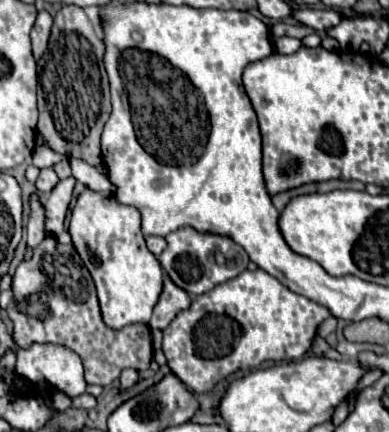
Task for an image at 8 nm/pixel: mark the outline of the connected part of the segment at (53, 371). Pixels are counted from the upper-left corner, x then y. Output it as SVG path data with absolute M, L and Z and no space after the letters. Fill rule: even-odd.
M32 344L32 346L26 348L26 350L18 348L16 374L26 380L26 384L30 386L30 394L32 394L32 388L34 388L38 382L48 382L48 384L52 384L54 390L66 392L66 394L70 394L72 398L78 396L78 394L82 394L82 392L86 390L82 360L80 360L78 354L74 354L72 350L68 350L68 348L64 348L64 346ZM32 384L34 384L34 386L32 386Z

